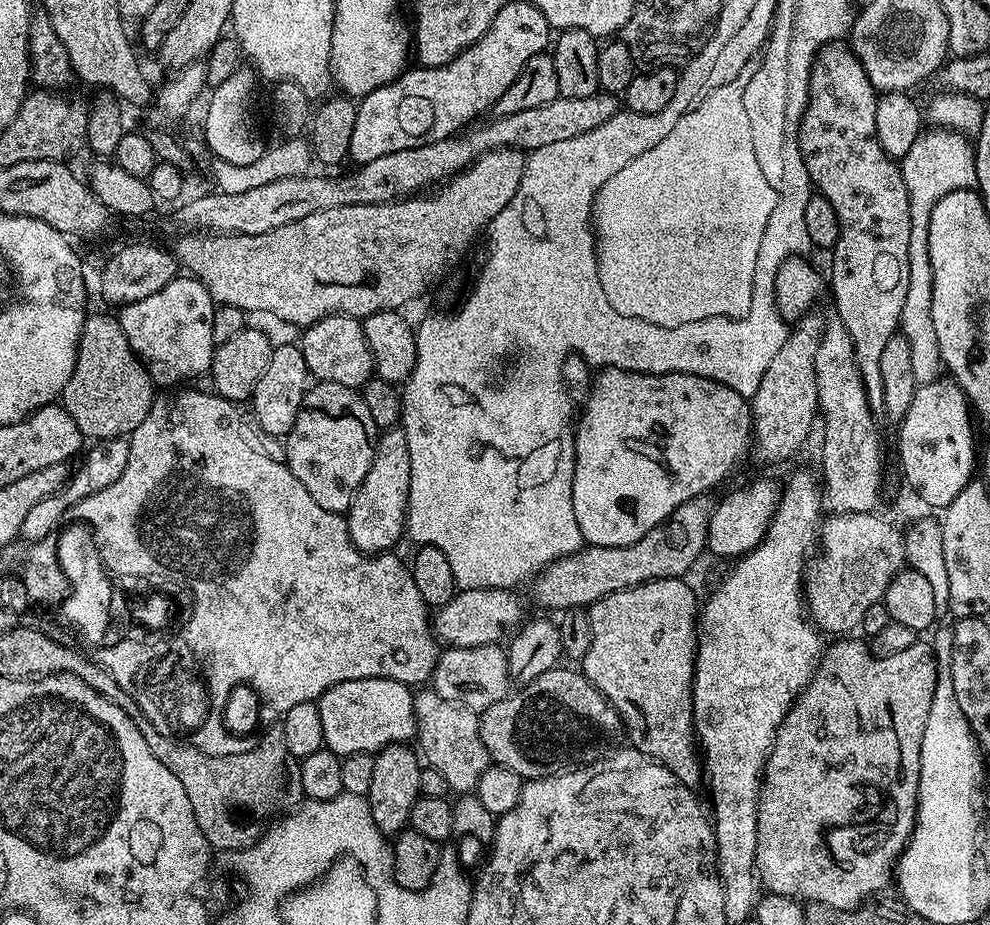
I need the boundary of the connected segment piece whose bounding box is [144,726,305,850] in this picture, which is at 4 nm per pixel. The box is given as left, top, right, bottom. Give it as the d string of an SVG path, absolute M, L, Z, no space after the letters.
M283 727L269 728L260 743L249 752L229 756L211 756L200 752L191 744L185 744L183 740L173 738L160 730L145 731L144 737L150 750L154 750L154 758L158 758L158 762L162 762L162 766L166 766L182 782L182 790L186 790L186 798L190 798L194 818L213 849L243 850L248 848L264 835L269 821L293 811L305 799L302 790L300 760L292 756L290 750L286 750Z

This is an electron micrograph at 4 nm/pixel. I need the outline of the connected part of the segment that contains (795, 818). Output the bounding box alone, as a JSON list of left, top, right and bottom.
[756,638,936,908]

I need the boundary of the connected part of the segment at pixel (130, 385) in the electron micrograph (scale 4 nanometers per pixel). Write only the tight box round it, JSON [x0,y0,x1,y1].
[62,315,153,442]

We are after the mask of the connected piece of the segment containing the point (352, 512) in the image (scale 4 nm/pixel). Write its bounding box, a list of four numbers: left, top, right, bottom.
[346,426,410,554]

